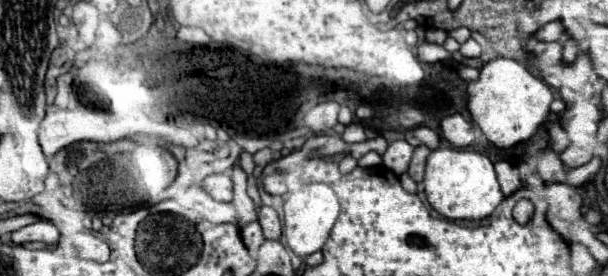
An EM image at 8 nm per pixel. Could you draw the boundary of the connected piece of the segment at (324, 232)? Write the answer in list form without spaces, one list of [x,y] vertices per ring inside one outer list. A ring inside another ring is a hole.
[[[314,182],[292,192],[284,202],[284,226],[282,226],[282,234],[286,236],[290,250],[302,258],[320,250],[338,218],[338,212],[340,212],[338,198],[328,184]]]

